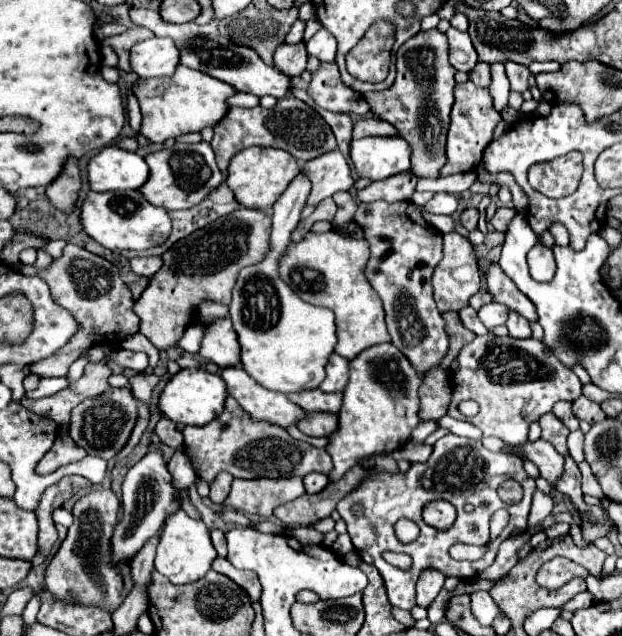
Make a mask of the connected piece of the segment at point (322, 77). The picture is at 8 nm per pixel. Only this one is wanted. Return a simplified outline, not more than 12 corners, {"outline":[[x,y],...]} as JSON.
{"outline":[[320,61],[308,93],[334,113],[364,117],[370,106],[342,85],[336,63]]}

